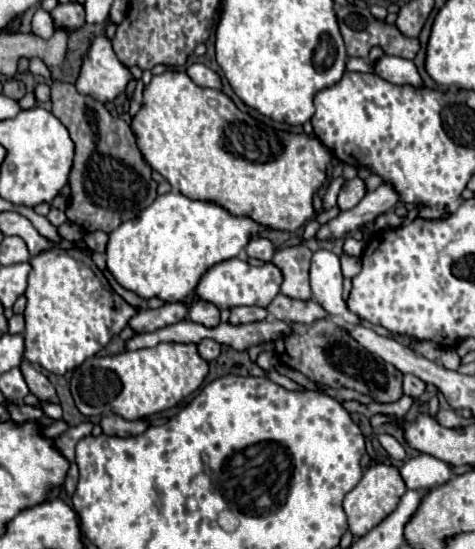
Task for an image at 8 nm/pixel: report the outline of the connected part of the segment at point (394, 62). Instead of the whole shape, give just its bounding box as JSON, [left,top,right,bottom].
[374,55,422,85]

